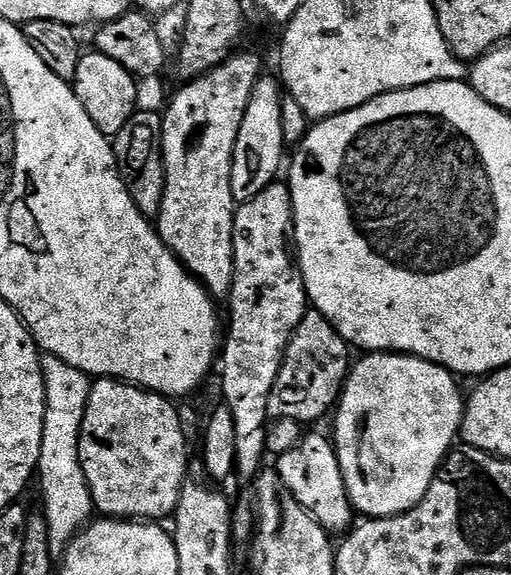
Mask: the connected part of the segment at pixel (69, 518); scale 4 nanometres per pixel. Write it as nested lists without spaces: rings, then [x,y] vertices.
[[[48,354],[42,355],[41,373],[45,383],[45,421],[36,475],[39,480],[41,476],[41,496],[45,499],[43,511],[51,534],[51,550],[61,554],[73,537],[95,516],[91,490],[87,486],[79,458],[79,438],[83,414],[87,410],[91,378],[83,370],[67,366],[63,358]]]

